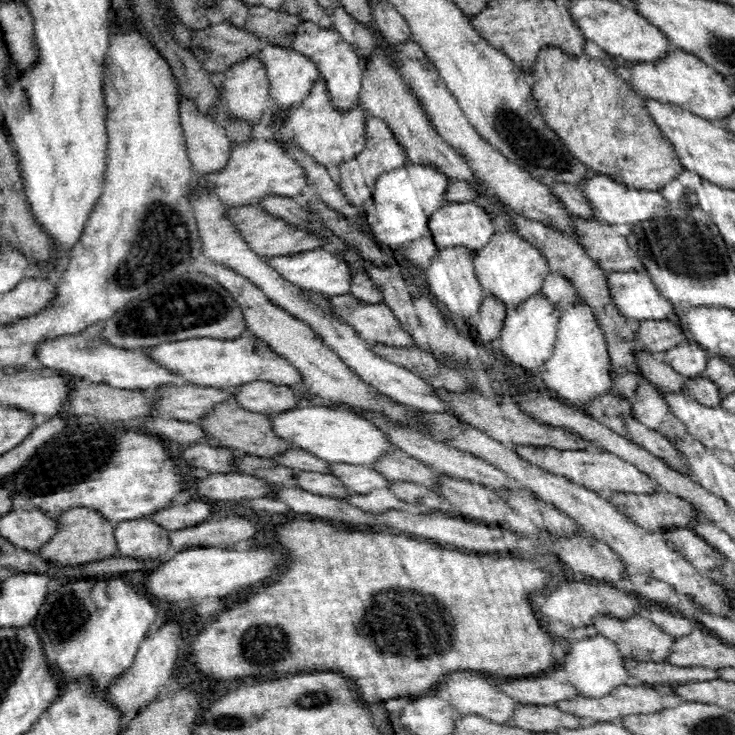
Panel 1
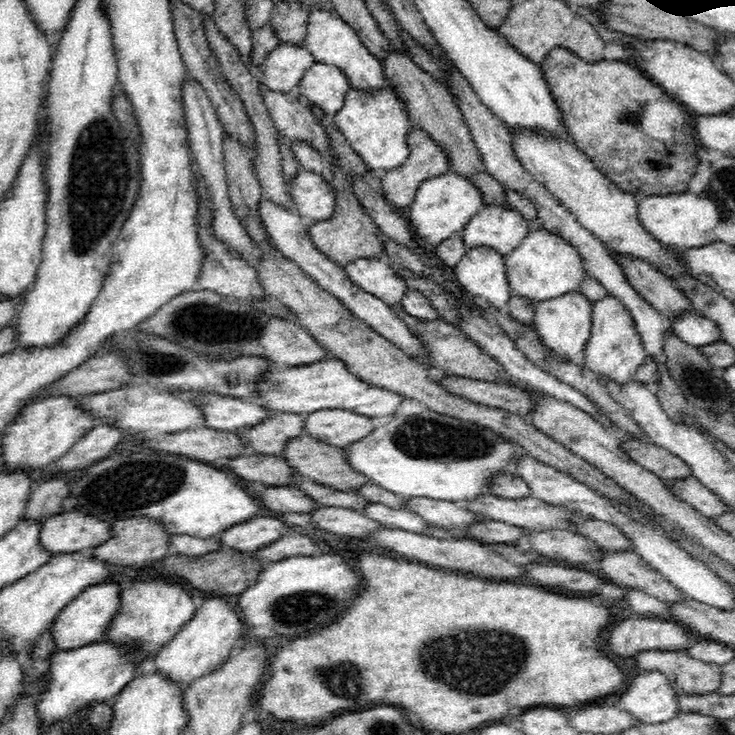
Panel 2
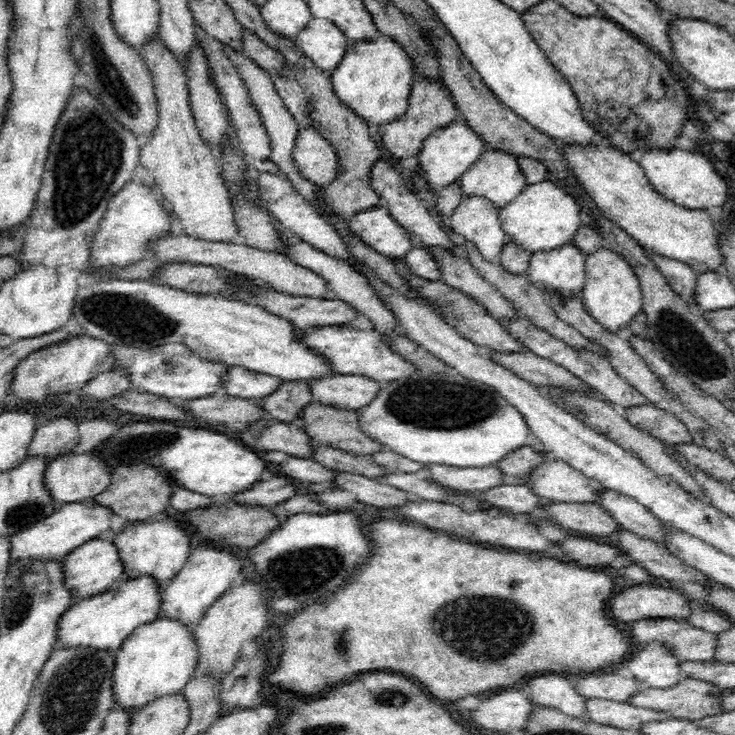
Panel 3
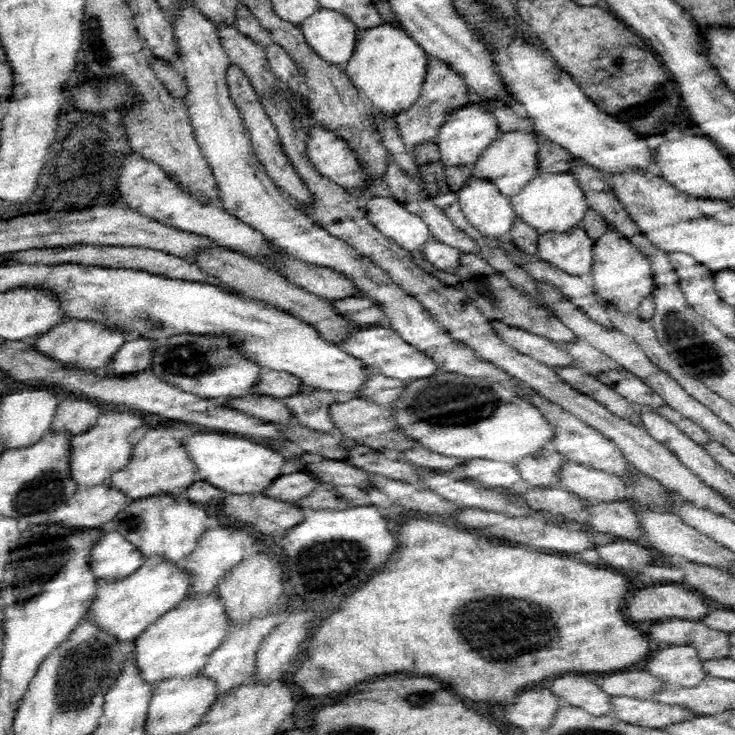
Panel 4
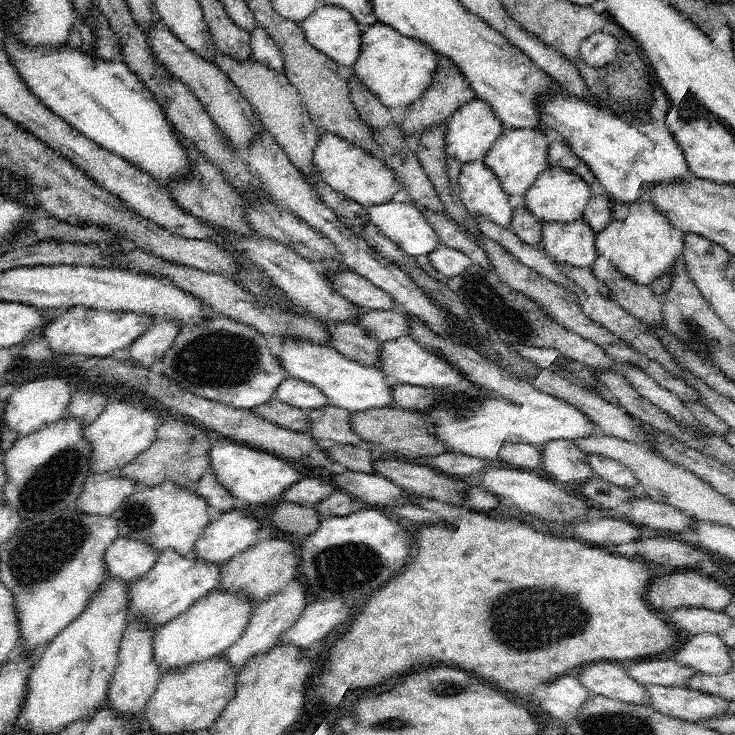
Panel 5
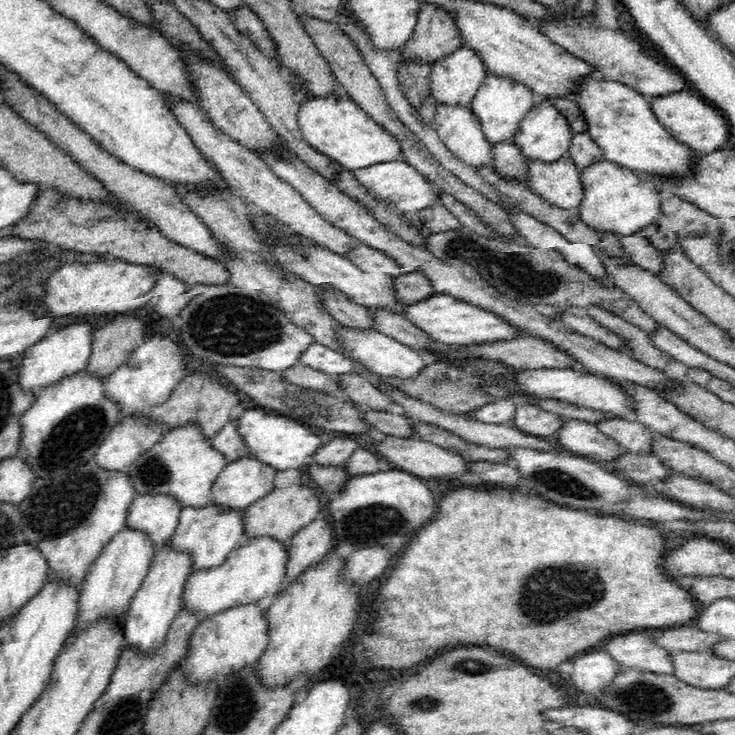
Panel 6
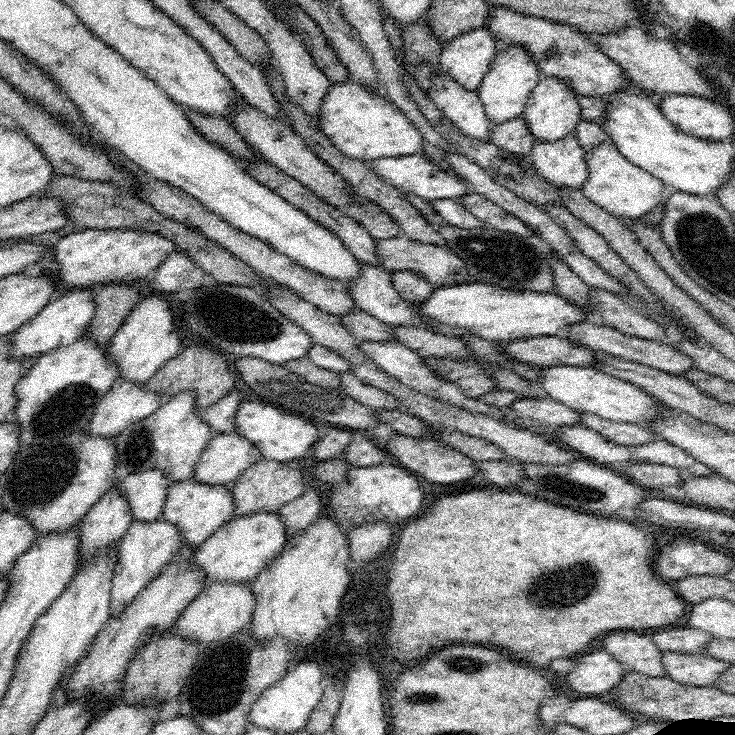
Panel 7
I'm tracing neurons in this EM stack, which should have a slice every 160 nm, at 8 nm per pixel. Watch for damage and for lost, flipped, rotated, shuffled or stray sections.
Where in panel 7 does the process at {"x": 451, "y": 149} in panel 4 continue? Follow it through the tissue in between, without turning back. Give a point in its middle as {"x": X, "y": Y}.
{"x": 469, "y": 57}

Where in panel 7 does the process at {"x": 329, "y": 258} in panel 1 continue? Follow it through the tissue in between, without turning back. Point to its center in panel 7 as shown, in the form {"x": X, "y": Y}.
{"x": 415, "y": 174}

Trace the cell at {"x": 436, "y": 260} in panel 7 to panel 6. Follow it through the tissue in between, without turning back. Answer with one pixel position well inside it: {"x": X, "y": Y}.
{"x": 380, "y": 265}

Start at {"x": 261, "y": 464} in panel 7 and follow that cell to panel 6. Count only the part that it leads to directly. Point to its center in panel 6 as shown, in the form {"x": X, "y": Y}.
{"x": 283, "y": 513}

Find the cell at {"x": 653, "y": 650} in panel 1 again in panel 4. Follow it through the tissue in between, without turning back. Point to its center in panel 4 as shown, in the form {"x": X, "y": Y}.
{"x": 711, "y": 644}

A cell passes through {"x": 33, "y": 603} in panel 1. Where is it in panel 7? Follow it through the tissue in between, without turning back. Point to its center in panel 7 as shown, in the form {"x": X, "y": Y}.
{"x": 147, "y": 491}

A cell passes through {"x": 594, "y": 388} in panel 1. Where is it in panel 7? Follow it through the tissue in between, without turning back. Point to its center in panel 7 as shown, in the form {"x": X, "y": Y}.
{"x": 625, "y": 191}

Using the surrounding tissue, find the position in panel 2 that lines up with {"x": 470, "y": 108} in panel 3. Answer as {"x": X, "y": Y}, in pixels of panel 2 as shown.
{"x": 483, "y": 141}

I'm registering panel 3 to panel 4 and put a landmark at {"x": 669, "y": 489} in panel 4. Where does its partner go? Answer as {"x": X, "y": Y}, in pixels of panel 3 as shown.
{"x": 669, "y": 489}

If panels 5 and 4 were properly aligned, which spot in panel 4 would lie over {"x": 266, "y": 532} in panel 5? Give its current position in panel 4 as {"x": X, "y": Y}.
{"x": 272, "y": 522}

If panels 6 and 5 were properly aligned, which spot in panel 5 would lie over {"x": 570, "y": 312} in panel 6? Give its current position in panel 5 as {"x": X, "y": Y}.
{"x": 583, "y": 338}

